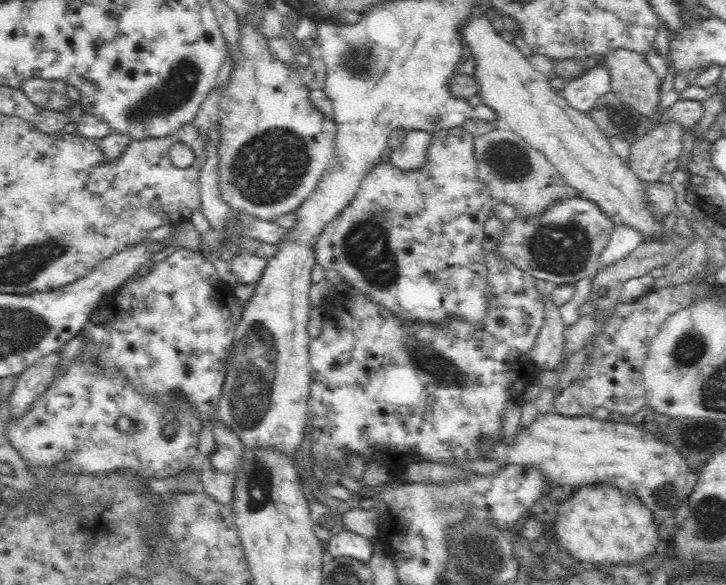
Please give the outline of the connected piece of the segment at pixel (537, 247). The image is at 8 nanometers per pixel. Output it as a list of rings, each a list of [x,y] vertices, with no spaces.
[[[584,198],[565,199],[534,220],[512,220],[505,224],[495,252],[518,269],[543,279],[575,284],[592,276],[601,265],[601,254],[608,246],[615,224],[592,202]]]

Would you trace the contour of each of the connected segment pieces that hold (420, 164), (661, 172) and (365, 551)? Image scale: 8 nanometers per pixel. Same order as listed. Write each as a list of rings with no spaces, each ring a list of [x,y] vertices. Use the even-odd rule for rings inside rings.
[[[418,130],[409,132],[403,144],[400,147],[396,147],[394,152],[390,154],[390,166],[398,172],[422,171],[422,168],[425,168],[429,162],[430,142],[431,134]]]
[[[680,124],[656,125],[645,136],[630,143],[630,168],[647,183],[666,180],[666,164],[681,156],[682,127]]]
[[[344,530],[339,532],[331,536],[325,543],[328,559],[350,557],[363,563],[369,563],[373,556],[371,540],[354,531]]]

